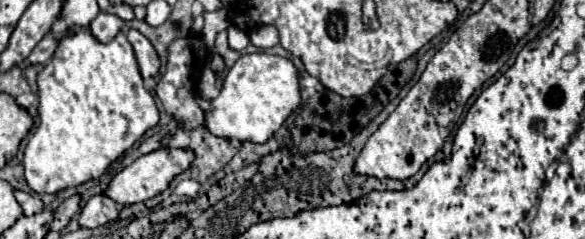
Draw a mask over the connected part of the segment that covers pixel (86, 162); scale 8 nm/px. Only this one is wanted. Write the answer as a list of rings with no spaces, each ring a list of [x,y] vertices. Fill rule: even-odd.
[[[73,26],[73,32],[73,36],[59,40],[53,60],[45,64],[45,68],[37,76],[41,120],[25,146],[23,158],[25,180],[37,194],[55,194],[59,190],[99,178],[111,166],[111,162],[115,162],[125,150],[129,150],[149,128],[159,124],[155,98],[143,86],[143,78],[125,32],[119,32],[107,44],[93,40],[89,28]]]

